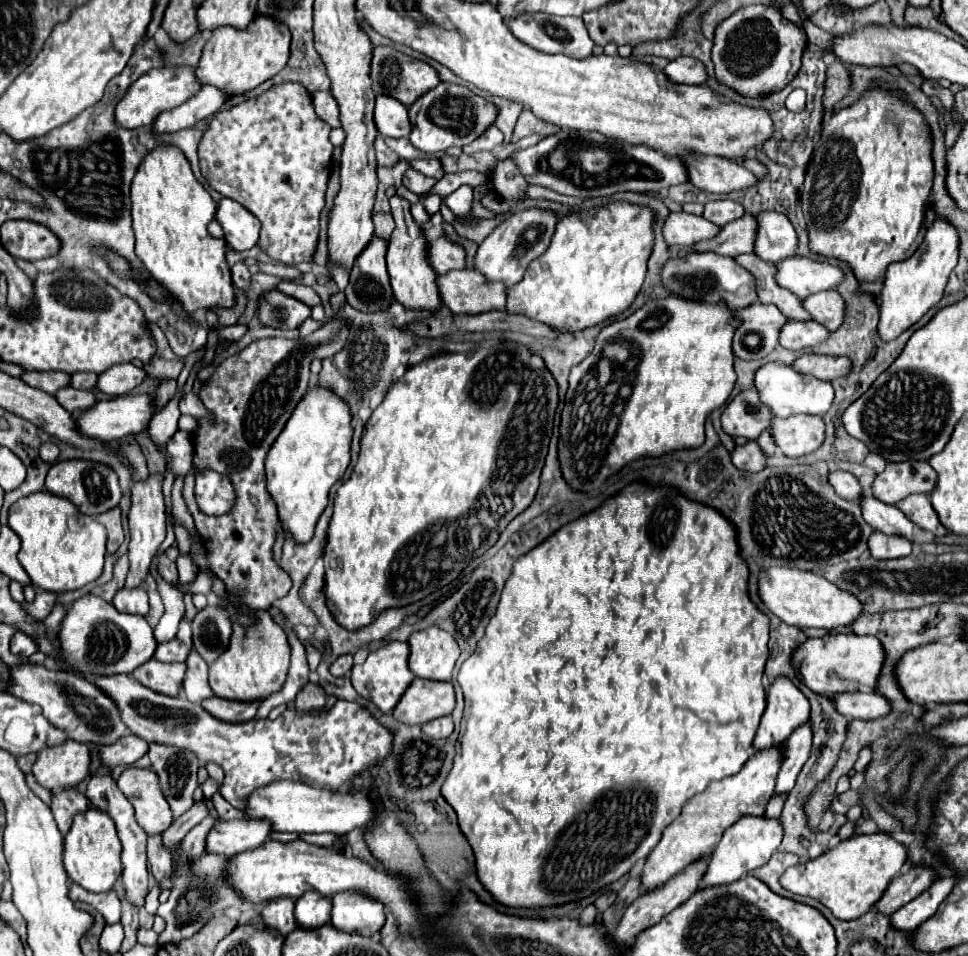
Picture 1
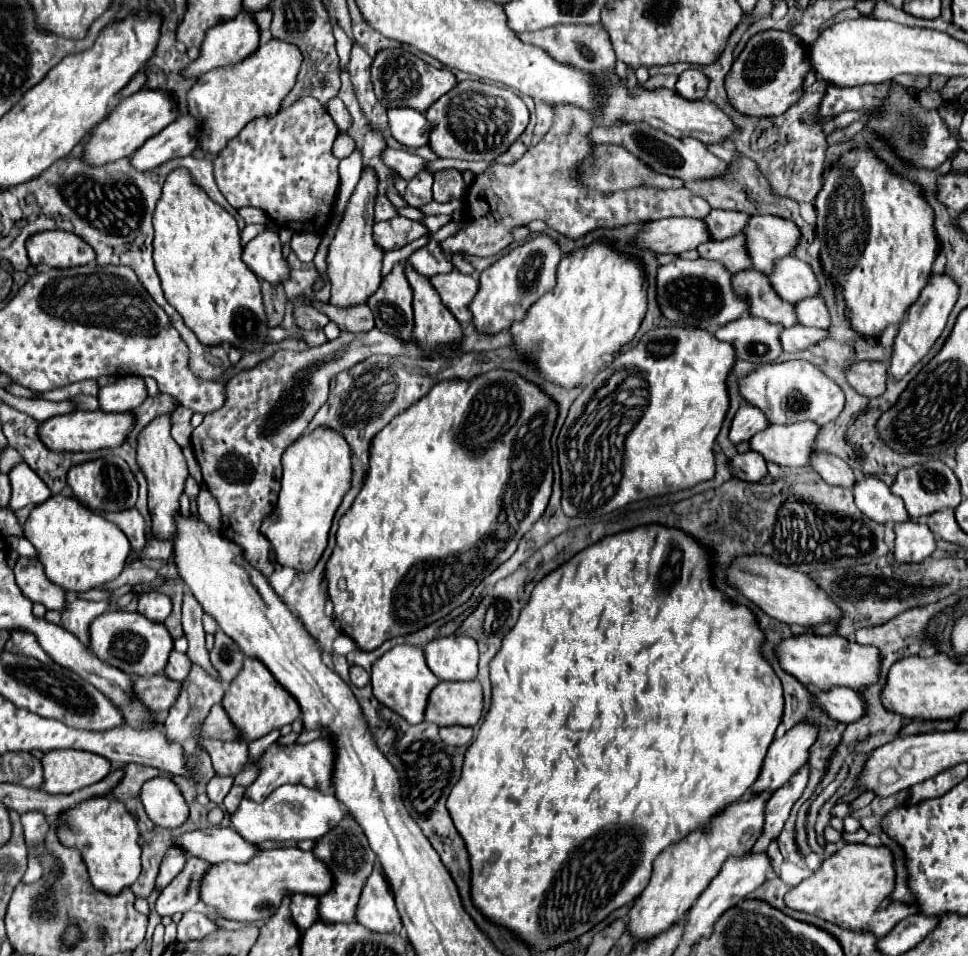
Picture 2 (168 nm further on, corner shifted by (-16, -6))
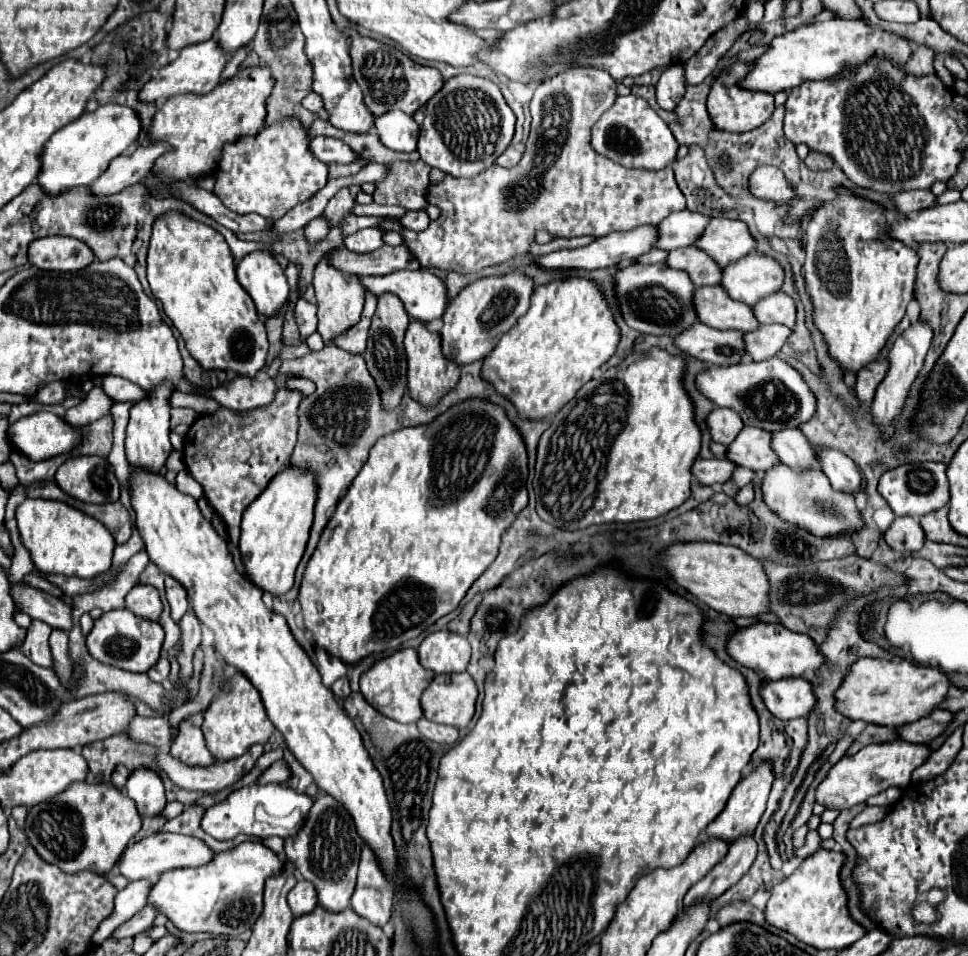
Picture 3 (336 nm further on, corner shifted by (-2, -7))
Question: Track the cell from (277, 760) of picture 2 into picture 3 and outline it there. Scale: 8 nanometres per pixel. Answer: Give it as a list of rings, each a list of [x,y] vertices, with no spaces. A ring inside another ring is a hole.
[[[278,760],[278,762],[274,762],[272,766],[268,766],[262,772],[262,776],[258,778],[256,784],[272,784],[272,782],[274,784],[286,784],[290,778],[292,778],[292,770],[290,770],[288,762],[286,760]]]

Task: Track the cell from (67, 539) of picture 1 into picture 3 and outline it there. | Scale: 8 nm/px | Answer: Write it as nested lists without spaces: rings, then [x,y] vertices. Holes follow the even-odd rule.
[[[28,498],[18,506],[16,522],[20,540],[28,548],[32,562],[40,572],[94,578],[110,570],[116,544],[106,526],[102,526],[102,522],[98,522],[96,518],[90,518],[80,510],[56,500]]]

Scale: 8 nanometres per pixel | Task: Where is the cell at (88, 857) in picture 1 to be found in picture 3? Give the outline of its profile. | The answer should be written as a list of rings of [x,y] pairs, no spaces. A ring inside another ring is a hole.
[[[76,782],[56,798],[32,806],[28,810],[24,832],[36,852],[66,874],[88,870],[104,876],[116,866],[140,826],[142,820],[136,806],[122,790],[108,784]]]

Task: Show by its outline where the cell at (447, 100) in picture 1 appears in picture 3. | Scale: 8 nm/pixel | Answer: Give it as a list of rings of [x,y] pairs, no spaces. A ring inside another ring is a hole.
[[[458,74],[418,110],[414,120],[420,126],[418,152],[428,166],[436,166],[450,176],[476,176],[496,162],[514,136],[516,116],[506,104],[500,88],[480,76]]]

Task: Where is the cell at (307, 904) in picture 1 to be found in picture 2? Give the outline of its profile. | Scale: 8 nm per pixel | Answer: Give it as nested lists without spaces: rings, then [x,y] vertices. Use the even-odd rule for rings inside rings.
[[[346,813],[344,819],[332,827],[324,837],[320,837],[314,843],[312,853],[316,855],[316,859],[320,857],[322,863],[326,863],[326,867],[330,867],[332,873],[332,889],[328,893],[324,893],[320,897],[320,919],[326,923],[350,923],[356,917],[356,905],[358,905],[358,897],[362,893],[362,887],[368,879],[368,875],[374,869],[376,863],[376,853],[370,849],[364,831],[360,829],[360,825],[356,823],[356,819]]]

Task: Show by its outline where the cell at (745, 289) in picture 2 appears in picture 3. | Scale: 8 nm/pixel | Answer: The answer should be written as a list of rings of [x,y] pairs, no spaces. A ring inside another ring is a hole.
[[[702,286],[696,288],[696,312],[698,318],[708,326],[746,326],[746,328],[732,328],[732,330],[754,330],[760,326],[760,322],[754,318],[752,306],[746,306],[742,302],[734,302],[722,290],[722,286]]]

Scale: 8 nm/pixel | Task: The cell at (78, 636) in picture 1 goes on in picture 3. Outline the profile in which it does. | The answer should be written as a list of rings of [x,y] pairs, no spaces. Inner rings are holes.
[[[110,610],[94,620],[90,634],[86,636],[86,648],[92,658],[102,664],[110,664],[128,672],[148,672],[160,658],[164,630],[158,622],[140,618],[130,610]]]

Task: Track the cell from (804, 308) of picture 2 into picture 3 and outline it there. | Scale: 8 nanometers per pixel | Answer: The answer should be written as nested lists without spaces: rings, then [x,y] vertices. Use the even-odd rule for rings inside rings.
[[[776,292],[758,302],[754,306],[754,314],[760,320],[760,324],[784,324],[788,328],[794,328],[796,322],[794,300],[784,292]]]

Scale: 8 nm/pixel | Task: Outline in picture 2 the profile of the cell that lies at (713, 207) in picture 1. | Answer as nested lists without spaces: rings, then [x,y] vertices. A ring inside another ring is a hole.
[[[712,209],[702,221],[706,223],[710,239],[720,241],[720,239],[732,237],[732,235],[738,235],[740,229],[744,227],[744,221],[748,221],[748,217],[750,215],[744,215],[738,211],[716,211],[716,209]]]

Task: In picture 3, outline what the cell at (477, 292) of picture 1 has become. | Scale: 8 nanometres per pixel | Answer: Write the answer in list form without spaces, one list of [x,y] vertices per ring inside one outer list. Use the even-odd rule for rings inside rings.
[[[402,270],[402,272],[394,272],[394,274],[386,274],[386,276],[360,276],[360,282],[364,284],[364,288],[374,292],[376,296],[380,296],[384,292],[398,294],[398,298],[402,300],[408,316],[416,318],[416,320],[422,320],[422,322],[440,320],[444,310],[446,310],[446,306],[448,306],[446,282],[440,280],[438,276],[434,276],[428,270],[416,270],[416,272]]]

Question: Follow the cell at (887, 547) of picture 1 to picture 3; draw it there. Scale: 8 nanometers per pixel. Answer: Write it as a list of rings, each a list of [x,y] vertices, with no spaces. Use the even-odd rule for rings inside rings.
[[[910,516],[896,518],[886,530],[884,540],[896,552],[918,552],[926,542],[920,522]]]

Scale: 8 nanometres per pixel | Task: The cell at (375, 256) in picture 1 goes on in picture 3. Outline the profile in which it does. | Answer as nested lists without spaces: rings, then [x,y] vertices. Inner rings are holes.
[[[384,294],[382,298],[378,298],[378,308],[376,308],[376,314],[370,324],[370,338],[368,338],[364,358],[366,358],[370,374],[374,376],[378,388],[382,390],[384,406],[388,410],[396,408],[400,404],[402,394],[406,392],[406,354],[404,354],[402,340],[404,340],[408,322],[410,322],[410,318],[396,294]]]

